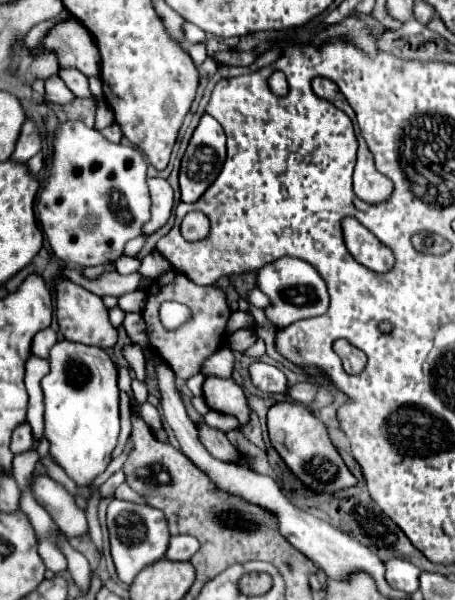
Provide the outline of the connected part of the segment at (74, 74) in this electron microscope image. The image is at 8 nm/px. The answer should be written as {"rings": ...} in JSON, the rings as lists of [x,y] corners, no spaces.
{"rings":[[[61,68],[59,78],[63,80],[67,88],[79,98],[89,98],[94,100],[94,96],[89,89],[88,77],[75,68]]]}

